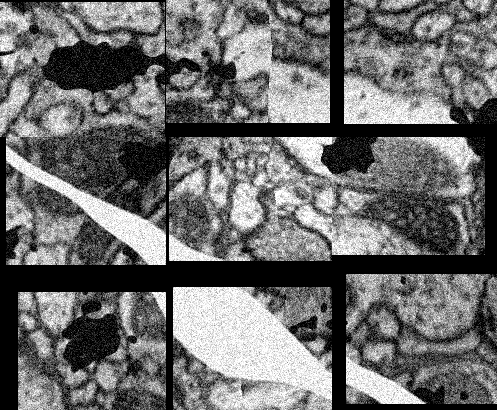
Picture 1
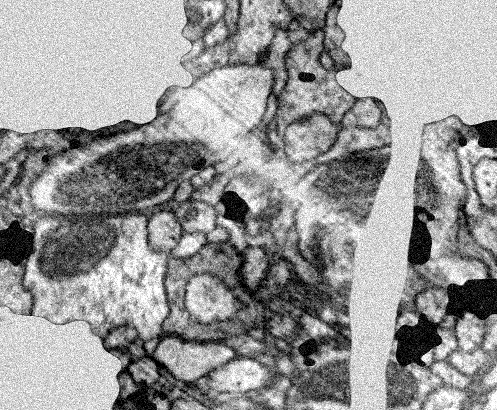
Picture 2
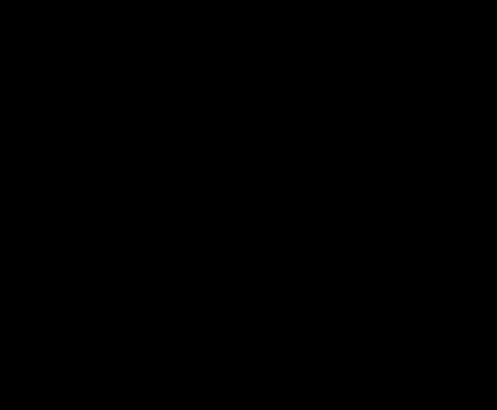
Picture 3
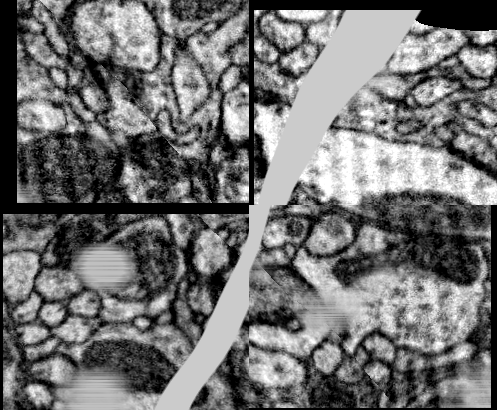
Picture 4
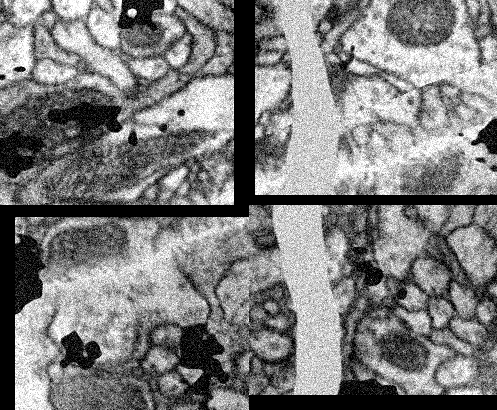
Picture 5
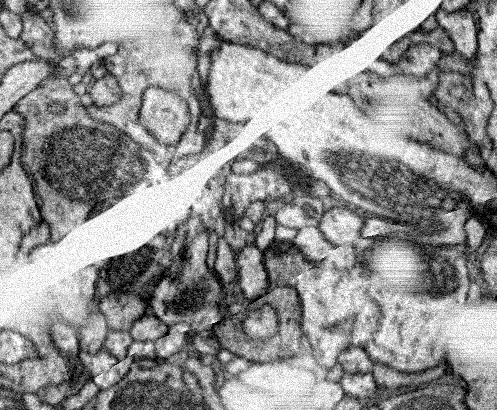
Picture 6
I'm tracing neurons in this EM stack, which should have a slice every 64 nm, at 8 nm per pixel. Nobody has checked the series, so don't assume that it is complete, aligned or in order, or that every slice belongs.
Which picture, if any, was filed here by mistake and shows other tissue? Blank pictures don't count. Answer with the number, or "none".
none

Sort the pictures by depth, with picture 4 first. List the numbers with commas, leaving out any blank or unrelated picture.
4, 1, 6, 2, 5

